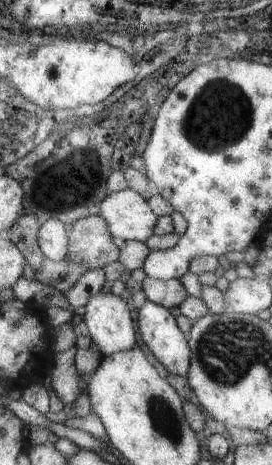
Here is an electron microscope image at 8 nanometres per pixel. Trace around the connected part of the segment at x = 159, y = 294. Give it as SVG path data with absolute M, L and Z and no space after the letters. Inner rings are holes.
M146 276L139 284L147 301L160 305L165 309L178 307L179 303L188 295L185 289L183 289L183 285L175 278L159 281Z

